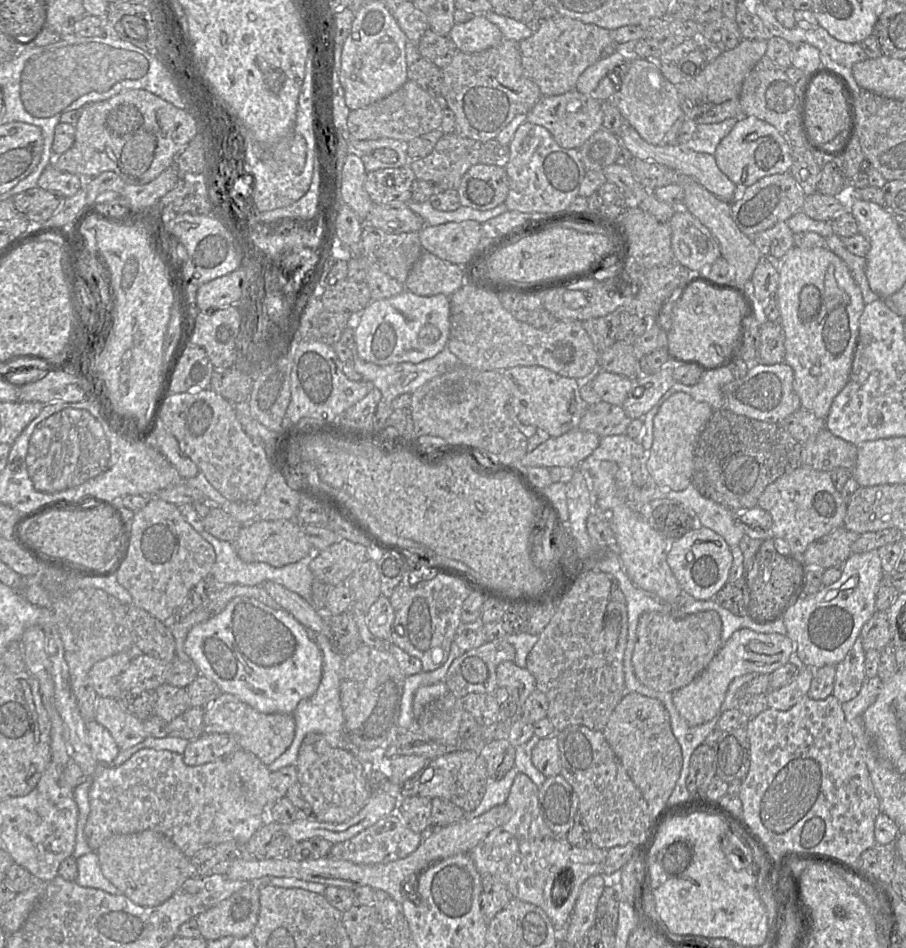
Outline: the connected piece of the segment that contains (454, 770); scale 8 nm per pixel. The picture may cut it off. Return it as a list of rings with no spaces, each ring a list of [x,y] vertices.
[[[455,751],[430,760],[418,773],[404,782],[400,790],[400,799],[405,797],[441,798],[448,800],[463,810],[472,812],[480,804],[488,783],[487,768],[484,759],[477,751]]]

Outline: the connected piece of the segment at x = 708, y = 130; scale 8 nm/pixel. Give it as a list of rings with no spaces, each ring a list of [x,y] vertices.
[[[728,118],[719,123],[697,124],[693,137],[684,145],[700,153],[714,155],[719,142],[732,130],[738,118]]]

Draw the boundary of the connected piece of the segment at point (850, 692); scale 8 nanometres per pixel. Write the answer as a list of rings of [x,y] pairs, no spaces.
[[[861,636],[856,639],[845,658],[836,666],[834,695],[841,703],[847,702],[859,693],[865,680],[866,651]]]

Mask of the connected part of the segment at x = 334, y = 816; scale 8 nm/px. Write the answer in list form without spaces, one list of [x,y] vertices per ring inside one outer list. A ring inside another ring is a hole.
[[[309,733],[299,748],[297,761],[298,782],[301,793],[309,805],[314,819],[340,824],[354,817],[370,797],[363,767],[351,752],[331,747],[318,733]]]

